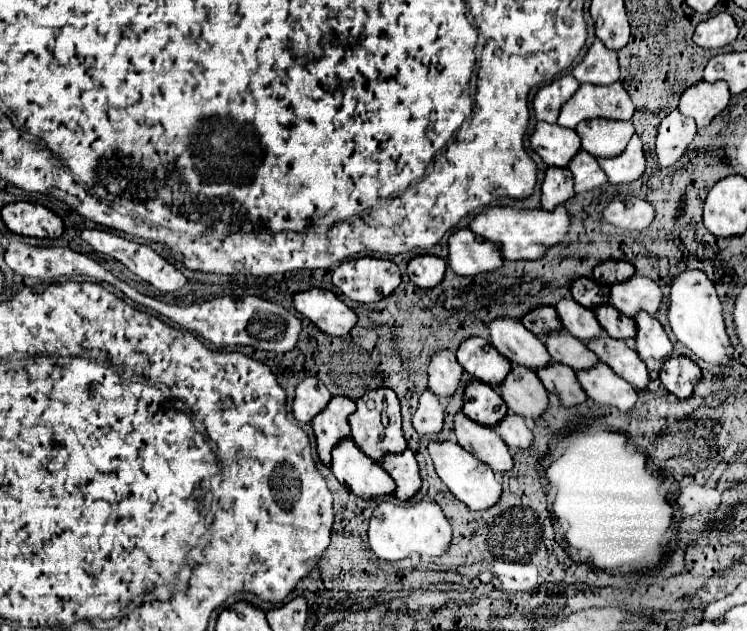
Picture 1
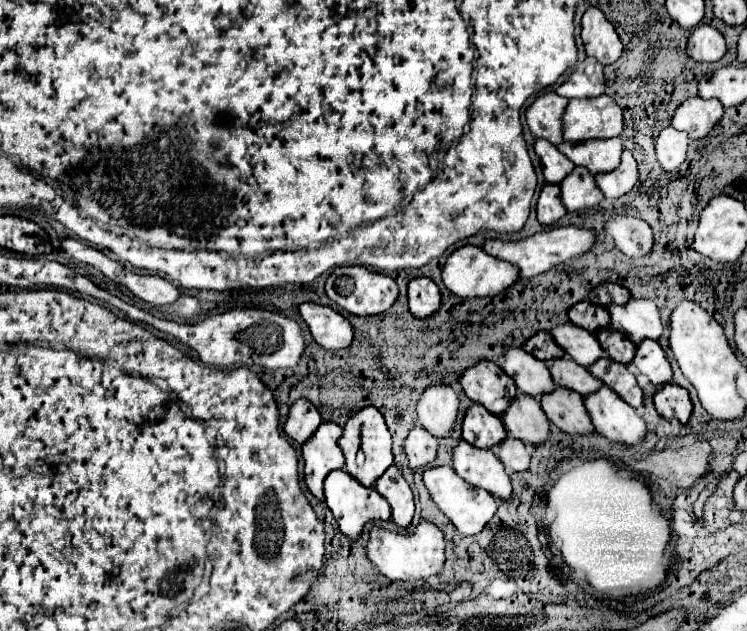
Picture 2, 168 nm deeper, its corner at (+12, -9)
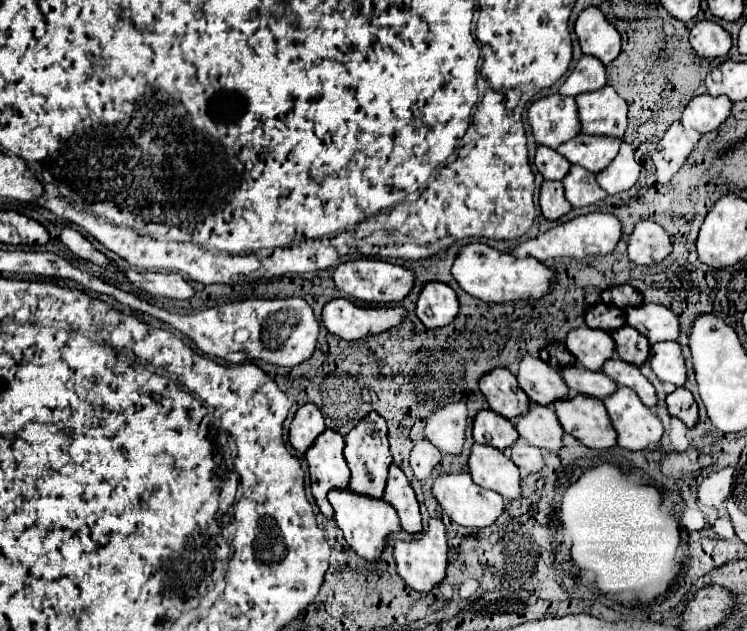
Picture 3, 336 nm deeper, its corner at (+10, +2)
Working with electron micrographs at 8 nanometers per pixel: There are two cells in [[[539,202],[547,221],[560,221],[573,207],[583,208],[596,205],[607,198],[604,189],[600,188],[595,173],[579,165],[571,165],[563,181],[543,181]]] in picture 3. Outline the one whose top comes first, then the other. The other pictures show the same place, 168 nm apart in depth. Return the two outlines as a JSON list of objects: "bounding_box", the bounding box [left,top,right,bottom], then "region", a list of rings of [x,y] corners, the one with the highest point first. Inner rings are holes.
[{"bounding_box":[562,165,607,208],"region":[[[571,165],[570,171],[562,183],[566,200],[570,202],[572,208],[596,205],[607,198],[606,192],[596,181],[595,173],[587,171],[579,165]]]},{"bounding_box":[539,181,572,221],"region":[[[543,181],[540,189],[539,202],[542,212],[547,221],[560,221],[571,211],[572,205],[566,200],[565,190],[561,181]]]}]

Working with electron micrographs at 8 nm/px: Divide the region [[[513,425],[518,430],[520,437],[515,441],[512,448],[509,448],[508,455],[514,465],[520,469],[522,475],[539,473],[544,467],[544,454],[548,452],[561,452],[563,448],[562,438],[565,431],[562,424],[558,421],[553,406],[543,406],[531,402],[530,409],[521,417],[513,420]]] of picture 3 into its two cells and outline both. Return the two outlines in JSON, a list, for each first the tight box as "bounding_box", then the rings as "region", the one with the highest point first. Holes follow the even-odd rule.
[{"bounding_box":[513,402,565,452],"region":[[[531,402],[530,409],[513,420],[520,437],[538,449],[548,452],[561,452],[565,431],[558,421],[553,406],[543,406]]]},{"bounding_box":[507,437,544,475],"region":[[[522,437],[515,441],[507,453],[522,475],[539,473],[544,467],[544,450],[530,445]]]}]

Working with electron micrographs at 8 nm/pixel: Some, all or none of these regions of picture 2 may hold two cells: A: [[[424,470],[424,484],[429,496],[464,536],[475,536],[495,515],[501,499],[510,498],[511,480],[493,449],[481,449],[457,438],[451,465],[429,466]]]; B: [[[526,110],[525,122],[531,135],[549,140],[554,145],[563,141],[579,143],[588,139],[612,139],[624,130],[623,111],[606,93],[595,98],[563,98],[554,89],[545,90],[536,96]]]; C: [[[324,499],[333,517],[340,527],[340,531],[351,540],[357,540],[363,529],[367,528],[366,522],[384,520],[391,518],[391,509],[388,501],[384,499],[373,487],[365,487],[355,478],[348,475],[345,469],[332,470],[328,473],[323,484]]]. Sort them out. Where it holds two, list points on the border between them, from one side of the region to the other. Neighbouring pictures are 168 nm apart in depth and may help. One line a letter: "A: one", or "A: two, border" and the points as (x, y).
A: two, border (451, 464), (458, 474), (476, 487), (487, 489), (498, 501)
B: two, border (569, 99), (560, 119), (563, 140)
C: one

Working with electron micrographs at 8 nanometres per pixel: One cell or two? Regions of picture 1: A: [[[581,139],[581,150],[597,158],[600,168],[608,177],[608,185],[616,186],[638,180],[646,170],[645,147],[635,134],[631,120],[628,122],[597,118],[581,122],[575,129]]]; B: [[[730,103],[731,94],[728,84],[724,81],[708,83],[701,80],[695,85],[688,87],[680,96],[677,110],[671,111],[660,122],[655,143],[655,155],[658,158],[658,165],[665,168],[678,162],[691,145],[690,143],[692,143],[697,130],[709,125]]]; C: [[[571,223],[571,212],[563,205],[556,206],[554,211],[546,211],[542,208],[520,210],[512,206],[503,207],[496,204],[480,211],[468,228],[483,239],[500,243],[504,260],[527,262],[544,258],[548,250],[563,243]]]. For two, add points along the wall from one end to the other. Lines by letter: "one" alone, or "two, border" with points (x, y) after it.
A: two, border (635, 134), (629, 139), (625, 148), (619, 154), (597, 158)
B: two, border (677, 110), (690, 117), (698, 128)
C: one

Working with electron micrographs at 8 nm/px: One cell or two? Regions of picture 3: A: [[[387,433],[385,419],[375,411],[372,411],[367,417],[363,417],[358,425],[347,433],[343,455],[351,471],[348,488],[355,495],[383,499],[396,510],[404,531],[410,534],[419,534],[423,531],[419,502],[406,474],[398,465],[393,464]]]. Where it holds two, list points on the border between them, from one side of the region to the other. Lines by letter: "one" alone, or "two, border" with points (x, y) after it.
A: two, border (392, 463), (388, 468), (381, 498)

